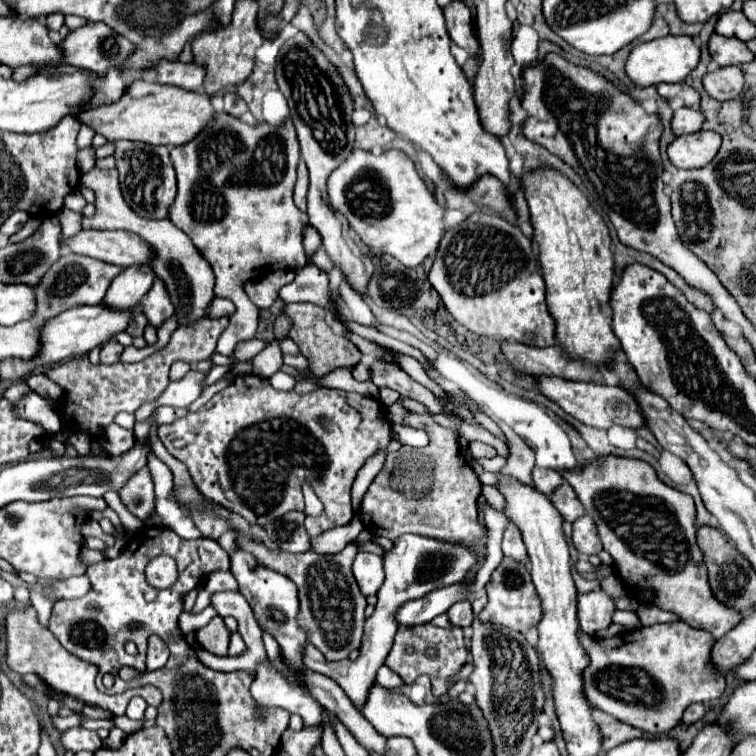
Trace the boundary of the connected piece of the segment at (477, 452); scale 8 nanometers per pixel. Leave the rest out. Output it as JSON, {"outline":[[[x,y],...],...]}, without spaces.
{"outline":[[[472,442],[470,452],[474,458],[494,458],[496,456],[496,450],[488,444],[482,444],[482,442]]]}

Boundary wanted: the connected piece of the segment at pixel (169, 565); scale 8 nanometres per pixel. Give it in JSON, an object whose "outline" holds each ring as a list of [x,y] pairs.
{"outline":[[[158,556],[146,566],[146,580],[154,588],[170,588],[176,582],[176,562],[170,556]]]}

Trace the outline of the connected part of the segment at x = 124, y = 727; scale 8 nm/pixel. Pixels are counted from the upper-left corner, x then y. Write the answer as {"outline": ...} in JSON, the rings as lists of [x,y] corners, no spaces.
{"outline":[[[112,716],[112,722],[114,722],[114,726],[120,728],[124,734],[132,734],[132,732],[136,732],[136,730],[140,730],[140,728],[144,726],[144,720],[134,722],[134,720],[130,720],[128,716]]]}

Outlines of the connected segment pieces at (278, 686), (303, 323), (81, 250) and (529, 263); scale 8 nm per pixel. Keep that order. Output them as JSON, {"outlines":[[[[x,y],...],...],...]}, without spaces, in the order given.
{"outlines":[[[[260,664],[256,668],[256,680],[250,692],[262,706],[278,706],[286,708],[290,714],[298,714],[306,728],[322,724],[322,706],[312,698],[310,690],[306,686],[292,684],[272,664]]],[[[302,302],[302,304],[286,304],[284,312],[294,322],[294,326],[290,328],[288,336],[298,344],[300,352],[306,356],[312,374],[324,376],[324,374],[332,372],[334,368],[354,368],[360,362],[362,352],[352,342],[348,342],[346,338],[342,338],[342,336],[338,336],[338,334],[334,334],[330,330],[330,326],[326,322],[326,310],[322,310],[320,306],[306,304],[306,302]]],[[[80,230],[76,236],[62,240],[70,252],[90,256],[108,264],[118,264],[122,268],[128,266],[146,266],[150,264],[152,250],[138,238],[126,230]]],[[[472,214],[462,224],[448,228],[446,234],[442,236],[434,266],[430,270],[430,284],[440,294],[452,318],[478,336],[516,340],[520,344],[530,344],[538,348],[556,344],[554,320],[550,320],[548,306],[544,302],[546,288],[538,272],[536,254],[532,252],[532,240],[526,238],[518,226],[510,224],[504,218],[488,214]]]]}

